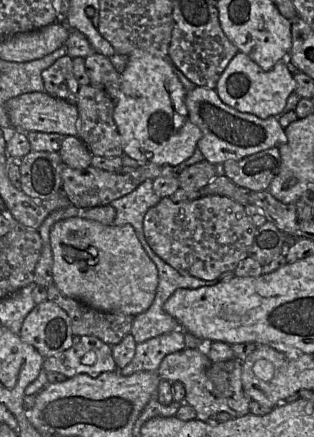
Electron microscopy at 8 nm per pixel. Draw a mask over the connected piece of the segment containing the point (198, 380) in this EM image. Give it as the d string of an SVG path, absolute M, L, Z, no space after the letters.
M185 348L184 350L166 355L160 363L157 374L160 379L171 383L181 382L186 390L184 403L192 406L196 411L196 419L207 421L212 415L219 412L229 413L231 417L238 416L215 391L212 382L207 377L207 369L211 361L205 353L205 348Z

